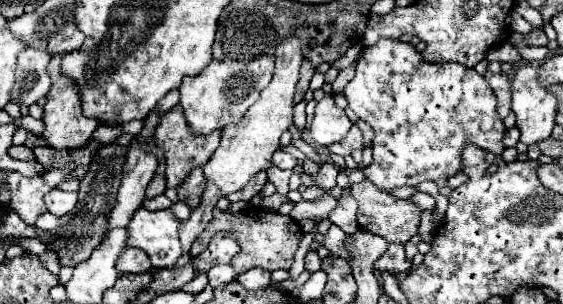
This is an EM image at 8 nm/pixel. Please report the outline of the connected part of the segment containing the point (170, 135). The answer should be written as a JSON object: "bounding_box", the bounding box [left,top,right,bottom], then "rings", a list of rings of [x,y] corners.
{"bounding_box":[156,105,220,187],"rings":[[[174,105],[168,113],[162,115],[158,131],[156,131],[156,139],[158,139],[158,147],[162,147],[166,153],[166,185],[178,187],[194,167],[206,165],[210,155],[218,149],[220,131],[212,131],[208,135],[194,135],[188,127],[188,121],[184,117],[182,107]]]}

